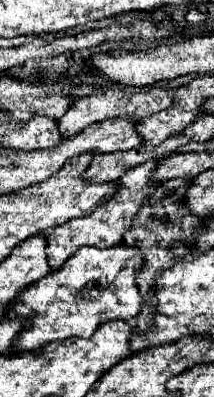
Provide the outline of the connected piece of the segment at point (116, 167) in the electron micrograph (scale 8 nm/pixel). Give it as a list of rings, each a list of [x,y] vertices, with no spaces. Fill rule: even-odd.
[[[107,153],[107,155],[95,155],[89,163],[89,169],[85,171],[85,181],[93,183],[105,183],[105,181],[117,181],[129,167],[123,163],[123,153]]]

